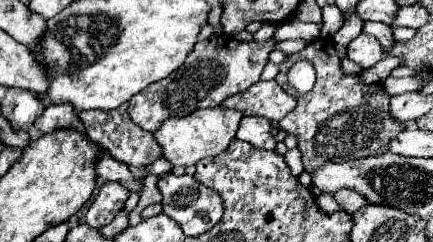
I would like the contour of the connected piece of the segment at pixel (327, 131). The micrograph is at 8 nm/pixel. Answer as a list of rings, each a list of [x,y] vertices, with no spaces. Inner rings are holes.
[[[319,37],[307,43],[307,47],[297,55],[309,59],[315,65],[317,81],[315,87],[305,95],[297,93],[291,87],[285,87],[297,99],[297,107],[287,113],[277,125],[287,135],[297,137],[297,149],[303,153],[305,171],[315,173],[329,161],[339,163],[385,153],[387,139],[395,137],[395,133],[399,133],[399,129],[403,129],[405,125],[395,125],[395,121],[387,117],[389,95],[385,95],[383,85],[363,85],[357,75],[345,75],[339,69],[339,55],[331,39]]]

